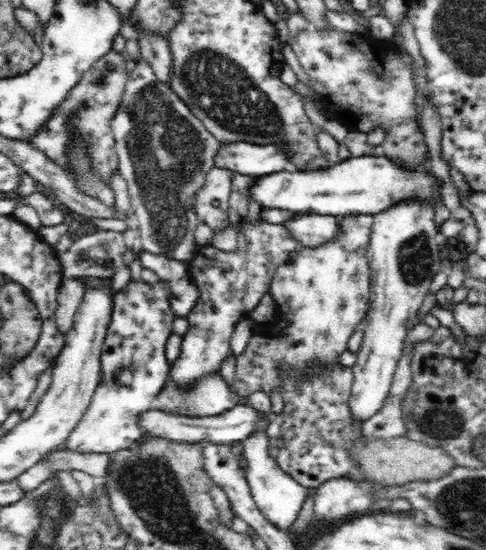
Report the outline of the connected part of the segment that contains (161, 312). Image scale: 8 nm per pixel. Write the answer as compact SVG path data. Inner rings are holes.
M141 278L131 280L122 290L113 293L112 318L100 356L100 383L95 389L89 408L68 436L67 449L75 452L111 454L121 449L130 450L140 441L142 431L138 424L139 414L153 408L155 395L161 392L170 373L171 362L166 357L165 347L168 336L173 334L173 321L176 319L170 305L170 294L167 282L147 284L143 283Z

